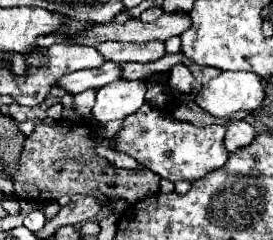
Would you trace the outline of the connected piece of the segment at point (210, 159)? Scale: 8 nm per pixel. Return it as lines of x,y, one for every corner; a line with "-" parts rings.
148,101
124,119
124,127
116,133
114,143
116,151
132,155
138,163
172,183
180,179
196,181
206,173
220,169
230,155
224,147
224,125
214,123
208,127
196,127
188,121
176,119
172,115
172,105
166,109
154,109

